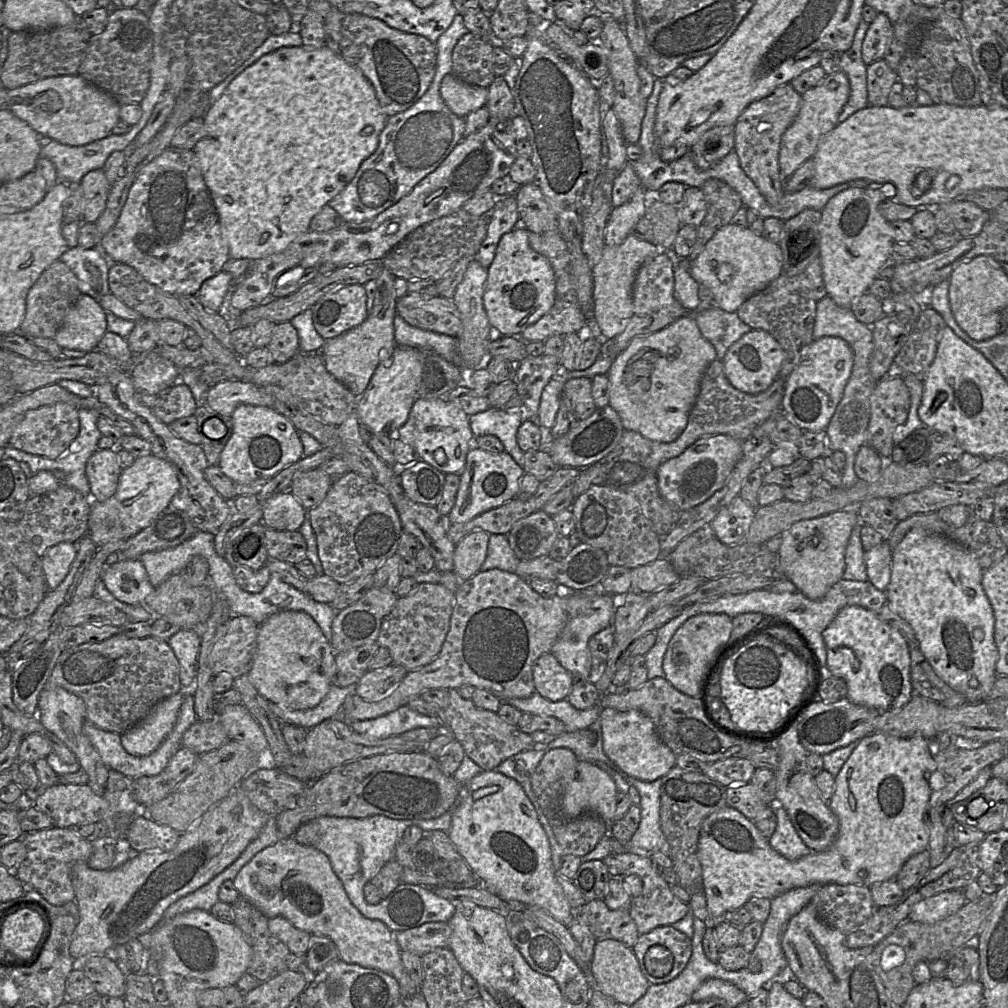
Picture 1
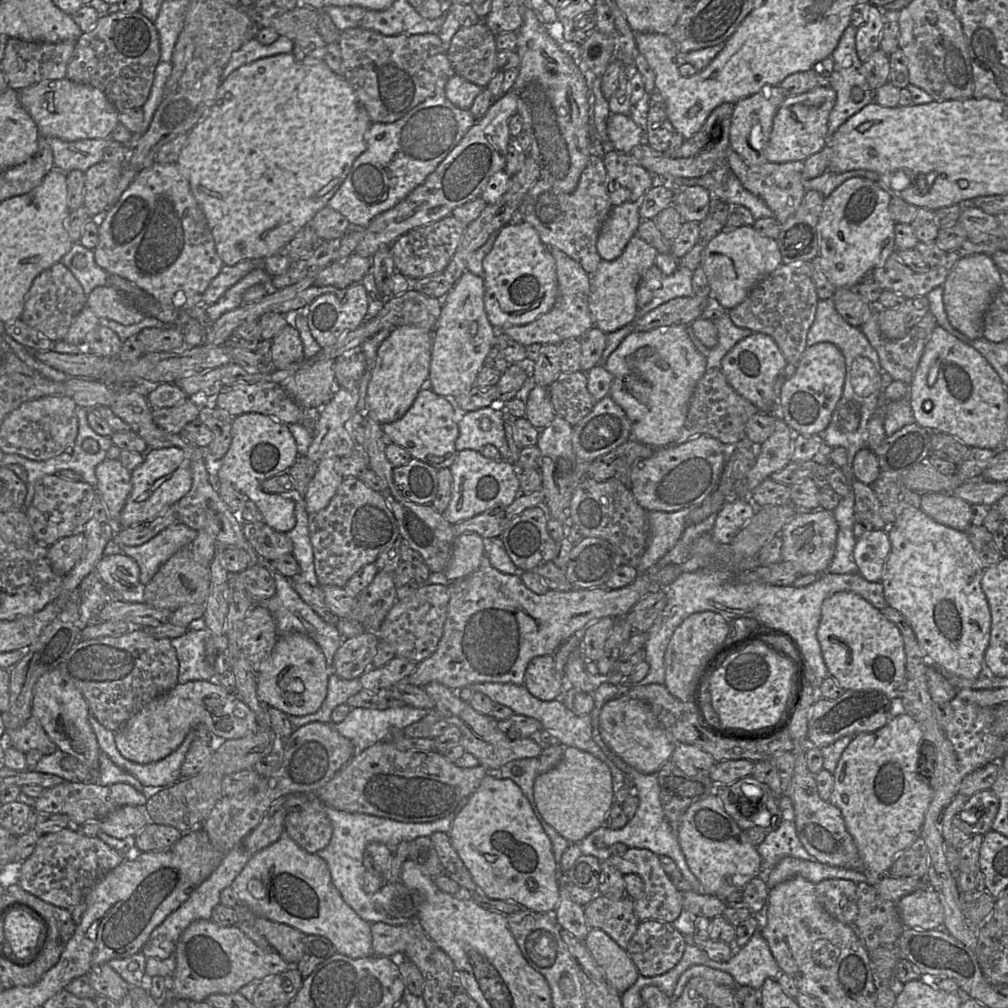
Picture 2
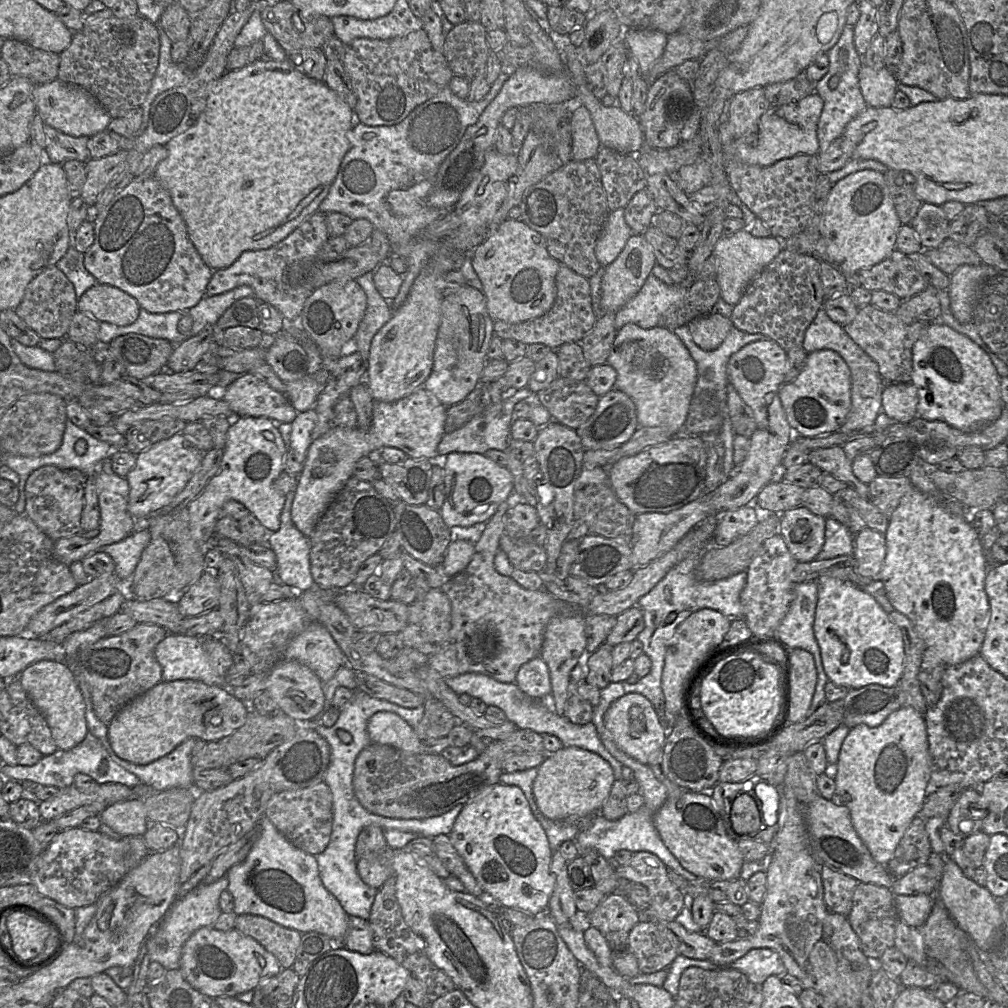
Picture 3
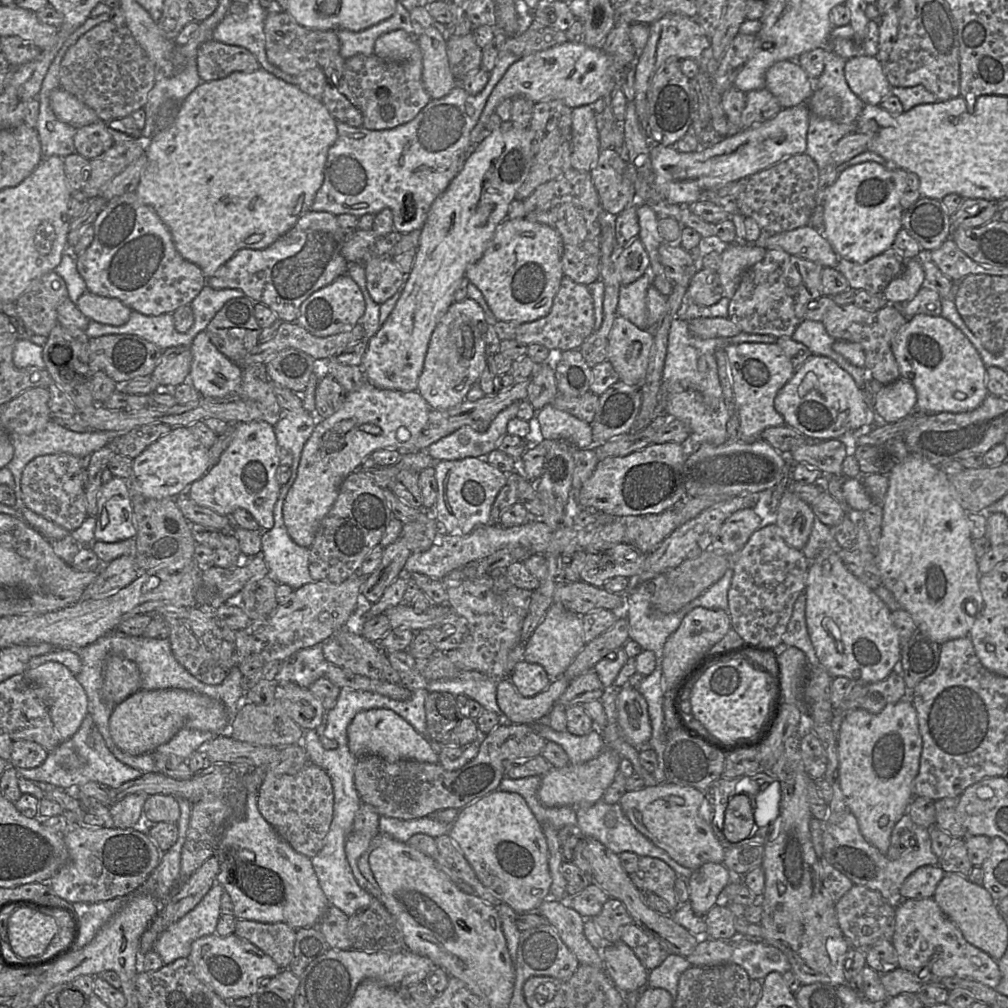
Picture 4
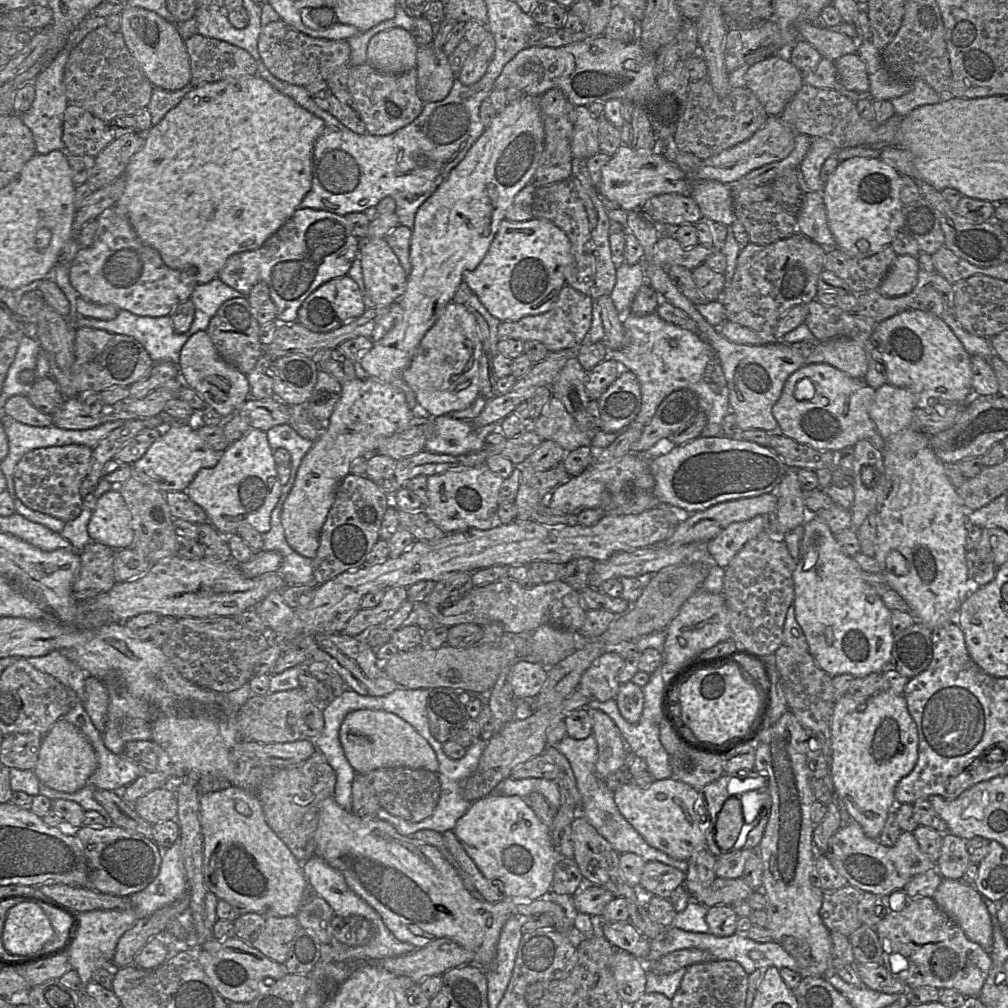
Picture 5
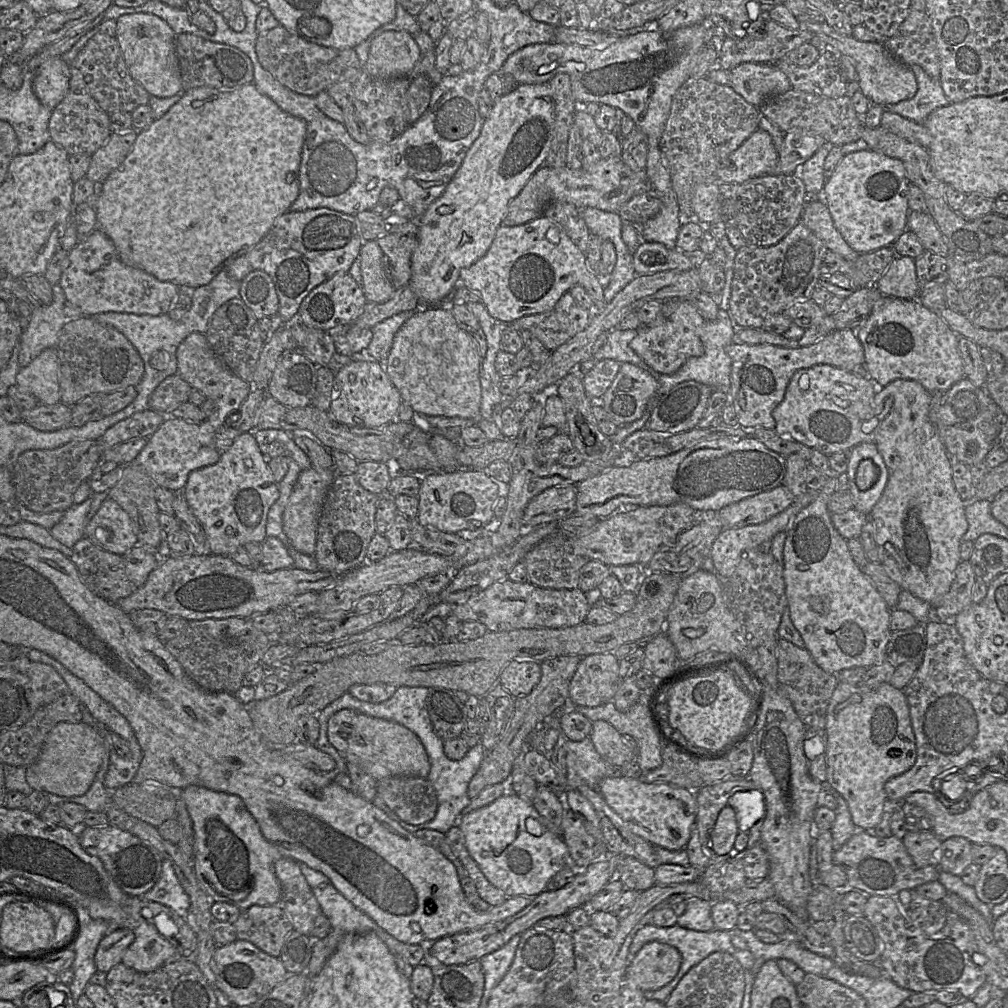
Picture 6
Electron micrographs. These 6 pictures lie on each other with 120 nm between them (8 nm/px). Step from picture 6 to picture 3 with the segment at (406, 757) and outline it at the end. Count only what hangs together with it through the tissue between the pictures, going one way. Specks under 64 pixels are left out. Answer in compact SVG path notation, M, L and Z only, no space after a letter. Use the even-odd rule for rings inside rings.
M378 712L368 721L367 732L372 743L389 745L412 754L425 753L423 741L399 715Z

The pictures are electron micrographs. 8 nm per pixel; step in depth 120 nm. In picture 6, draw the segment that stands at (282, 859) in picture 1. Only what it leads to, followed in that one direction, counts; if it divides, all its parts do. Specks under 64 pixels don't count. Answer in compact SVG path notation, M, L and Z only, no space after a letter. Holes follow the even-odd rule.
M197 785L178 791L192 821L195 875L208 896L214 902L231 903L241 911L253 905L279 904L282 891L274 864L282 856L263 836L243 800L235 794Z

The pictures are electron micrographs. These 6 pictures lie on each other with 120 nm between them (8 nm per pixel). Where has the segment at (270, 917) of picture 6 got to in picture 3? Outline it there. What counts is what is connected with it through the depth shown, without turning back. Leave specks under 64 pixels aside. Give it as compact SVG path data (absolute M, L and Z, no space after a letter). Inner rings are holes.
M252 914L238 915L235 928L263 945L277 958L282 968L293 967L302 933Z

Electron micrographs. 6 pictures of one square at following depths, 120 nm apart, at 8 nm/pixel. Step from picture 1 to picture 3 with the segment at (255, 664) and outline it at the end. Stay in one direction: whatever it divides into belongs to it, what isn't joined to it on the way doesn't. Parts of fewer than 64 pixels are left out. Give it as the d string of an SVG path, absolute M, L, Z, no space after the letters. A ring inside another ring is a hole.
M282 660L267 673L265 690L281 712L293 720L312 720L324 709L325 697L321 680L307 666L294 660Z

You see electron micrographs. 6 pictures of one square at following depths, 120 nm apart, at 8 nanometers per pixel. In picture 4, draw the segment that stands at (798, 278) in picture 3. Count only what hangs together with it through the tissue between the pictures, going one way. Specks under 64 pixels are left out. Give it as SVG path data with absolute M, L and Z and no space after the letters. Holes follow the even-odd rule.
M767 249L763 260L743 273L730 299L728 318L745 333L791 338L798 325L805 320L808 304L822 296L822 270L821 265L783 249Z

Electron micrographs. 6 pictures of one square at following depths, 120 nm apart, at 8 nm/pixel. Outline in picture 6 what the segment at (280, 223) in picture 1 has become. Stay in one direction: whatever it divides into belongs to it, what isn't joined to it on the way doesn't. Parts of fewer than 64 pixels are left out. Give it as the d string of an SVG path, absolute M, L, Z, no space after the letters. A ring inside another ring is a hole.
M254 83L234 89L198 87L184 92L181 99L147 128L138 131L129 154L97 187L95 209L97 228L113 242L120 260L127 266L141 269L159 281L171 282L181 290L193 290L208 284L221 270L242 252L251 249L271 229L275 220L286 213L299 195L299 167L307 125L303 119L283 111L270 98L261 94Z

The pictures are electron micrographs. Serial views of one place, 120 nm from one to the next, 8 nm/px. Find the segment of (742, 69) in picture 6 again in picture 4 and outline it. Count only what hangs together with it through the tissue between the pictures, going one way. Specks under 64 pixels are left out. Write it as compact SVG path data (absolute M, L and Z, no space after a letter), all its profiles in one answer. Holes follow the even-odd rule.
M782 60L774 63L765 74L765 88L779 101L782 108L790 108L805 103L814 90L814 80L811 79L795 60Z

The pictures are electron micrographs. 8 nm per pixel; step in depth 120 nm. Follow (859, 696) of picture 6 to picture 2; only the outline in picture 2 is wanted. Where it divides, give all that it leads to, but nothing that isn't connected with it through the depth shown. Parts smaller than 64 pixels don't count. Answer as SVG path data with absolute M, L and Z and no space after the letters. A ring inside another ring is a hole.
M908 714L893 716L875 732L856 734L843 751L833 772L834 787L829 802L841 810L846 828L852 836L869 881L888 875L895 858L920 836L933 789L930 778L920 772L920 751L923 732Z

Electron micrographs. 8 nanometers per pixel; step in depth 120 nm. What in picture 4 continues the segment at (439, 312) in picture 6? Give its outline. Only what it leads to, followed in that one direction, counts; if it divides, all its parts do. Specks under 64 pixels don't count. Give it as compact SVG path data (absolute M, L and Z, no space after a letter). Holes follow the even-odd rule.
M466 297L462 301L454 301L448 308L447 312L437 323L428 344L427 353L424 359L423 370L421 372L421 375L419 376L418 386L416 389L423 396L423 398L428 402L428 404L431 406L432 409L444 410L444 409L452 408L454 406L459 405L464 400L466 400L466 395L468 391L473 386L473 384L479 380L479 377L486 364L485 334L486 334L487 326L488 326L488 323L486 321L483 308L475 300L469 297Z

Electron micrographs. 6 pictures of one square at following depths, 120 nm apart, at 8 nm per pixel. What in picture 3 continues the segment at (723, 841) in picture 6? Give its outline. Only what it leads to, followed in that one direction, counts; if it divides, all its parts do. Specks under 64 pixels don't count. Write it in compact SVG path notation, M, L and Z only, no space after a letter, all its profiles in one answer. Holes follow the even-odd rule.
M743 793L735 798L731 806L730 820L734 831L739 835L758 831L761 815L755 797Z

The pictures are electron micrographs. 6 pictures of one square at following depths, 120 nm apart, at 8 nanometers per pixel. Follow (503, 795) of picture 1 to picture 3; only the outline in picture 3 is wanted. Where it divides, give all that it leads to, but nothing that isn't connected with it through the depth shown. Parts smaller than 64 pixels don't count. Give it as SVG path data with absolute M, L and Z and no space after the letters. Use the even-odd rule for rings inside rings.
M499 782L483 795L464 804L449 837L484 893L494 902L522 910L532 916L547 913L555 886L555 878L550 870L552 850L544 829L534 817L523 791L518 786Z

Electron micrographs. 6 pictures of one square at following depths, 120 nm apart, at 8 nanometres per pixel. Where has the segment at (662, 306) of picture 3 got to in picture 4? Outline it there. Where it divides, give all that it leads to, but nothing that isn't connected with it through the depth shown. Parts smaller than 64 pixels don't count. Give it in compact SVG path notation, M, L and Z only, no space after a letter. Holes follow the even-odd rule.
M650 266L636 281L621 285L618 293L617 314L632 322L639 329L648 329L646 297L652 284Z

